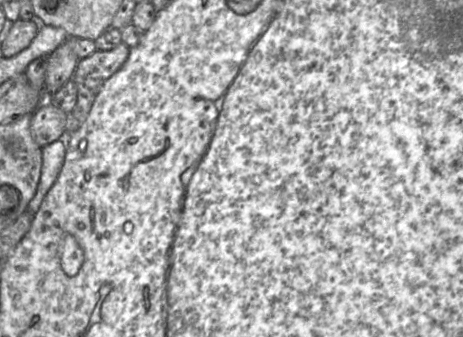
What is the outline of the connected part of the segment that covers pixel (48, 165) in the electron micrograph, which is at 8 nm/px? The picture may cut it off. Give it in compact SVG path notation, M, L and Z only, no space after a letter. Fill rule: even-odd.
M66 137L42 147L42 166L36 192L26 211L32 216L38 211L45 195L56 181L65 161Z

